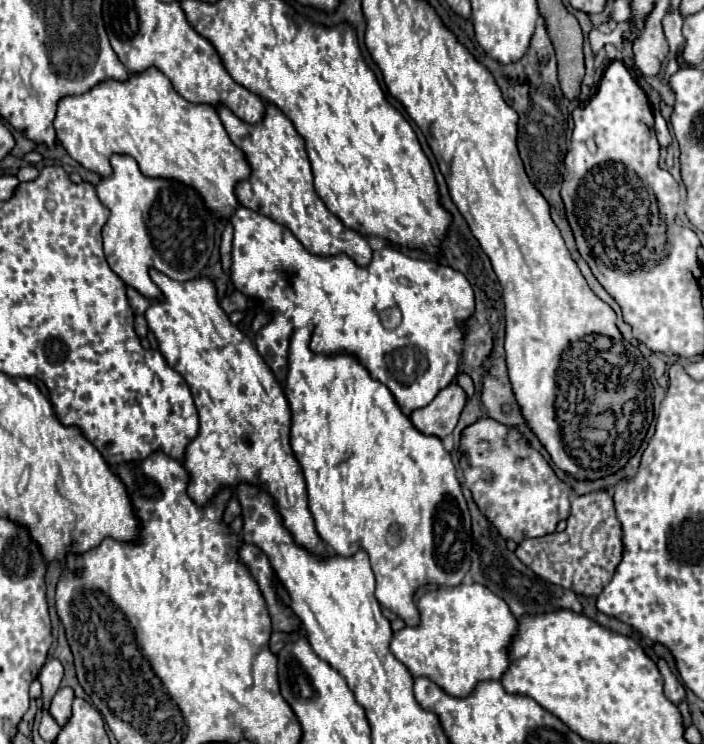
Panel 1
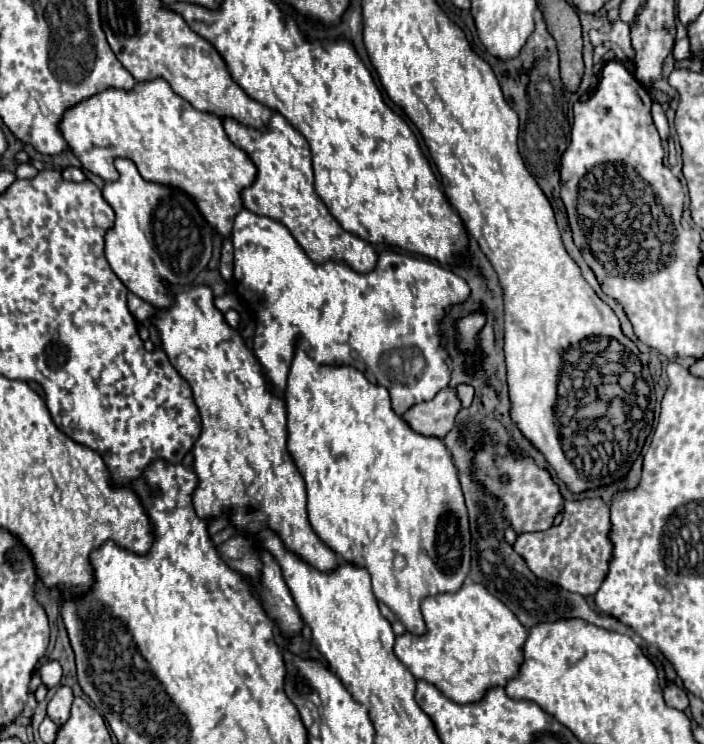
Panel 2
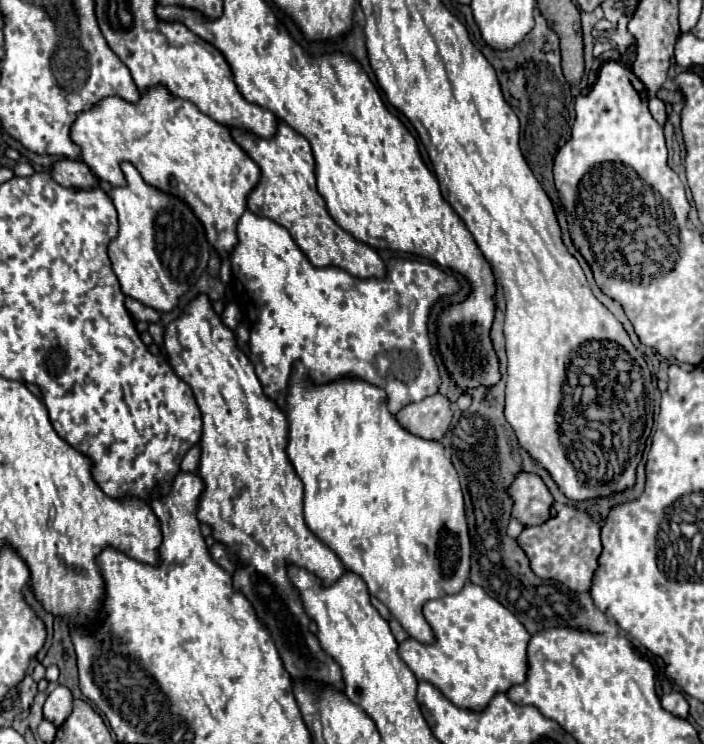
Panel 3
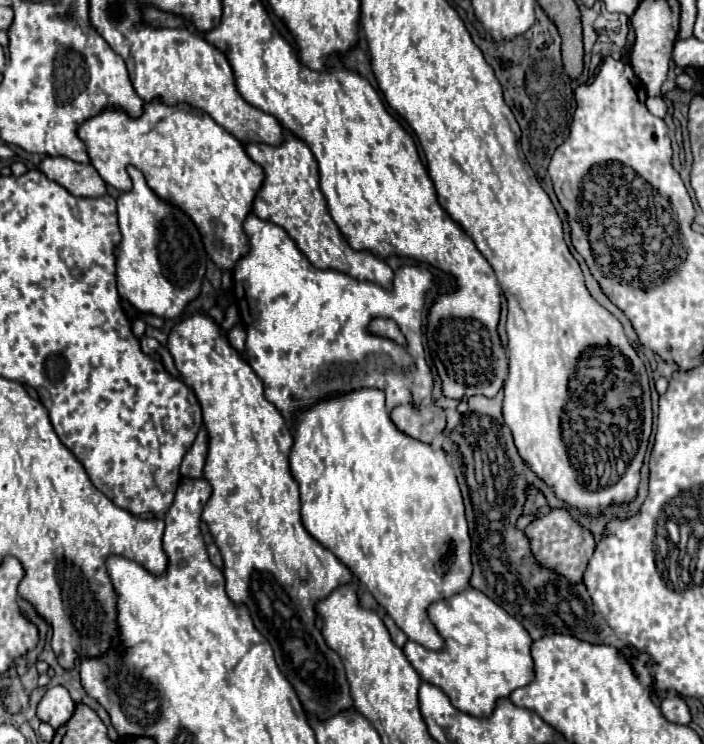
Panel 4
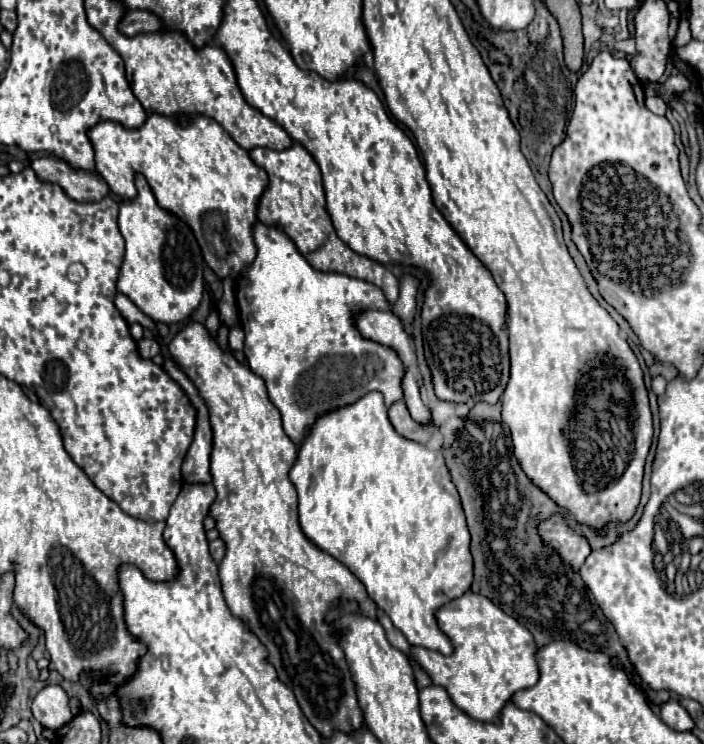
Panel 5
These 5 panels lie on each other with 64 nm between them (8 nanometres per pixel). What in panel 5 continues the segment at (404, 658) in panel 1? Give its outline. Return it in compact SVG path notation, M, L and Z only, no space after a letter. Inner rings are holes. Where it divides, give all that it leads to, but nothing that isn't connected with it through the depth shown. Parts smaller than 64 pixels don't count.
M470 590L464 592L460 598L454 598L436 610L436 622L448 636L454 652L444 656L428 648L410 646L410 656L414 656L434 684L446 688L454 704L468 716L482 722L494 722L514 692L538 682L534 638L518 620L502 612L494 602L486 600L486 596Z

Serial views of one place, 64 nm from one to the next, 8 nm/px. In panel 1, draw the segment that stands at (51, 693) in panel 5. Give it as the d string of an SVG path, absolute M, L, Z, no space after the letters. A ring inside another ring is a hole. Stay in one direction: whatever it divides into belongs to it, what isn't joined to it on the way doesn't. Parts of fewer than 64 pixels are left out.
M60 688L52 700L52 706L50 706L50 714L52 718L64 726L70 718L70 712L72 712L72 700L74 700L74 690L72 688Z

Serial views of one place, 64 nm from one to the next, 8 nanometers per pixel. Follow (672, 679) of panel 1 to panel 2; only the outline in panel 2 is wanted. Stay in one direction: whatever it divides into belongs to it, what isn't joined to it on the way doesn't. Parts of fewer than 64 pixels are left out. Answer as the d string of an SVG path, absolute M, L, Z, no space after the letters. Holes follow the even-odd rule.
M668 684L664 688L664 700L666 700L666 704L670 704L672 708L678 708L678 710L684 710L688 706L686 690L676 686L676 684Z

